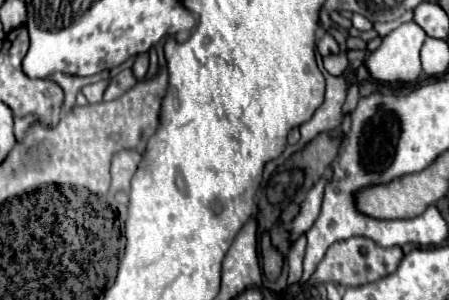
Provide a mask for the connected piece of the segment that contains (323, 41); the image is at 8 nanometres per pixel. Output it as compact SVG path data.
M325 33L325 35L319 39L317 49L319 49L319 53L321 53L323 57L325 57L325 55L331 55L331 53L339 53L339 45L337 45L337 41L335 41L329 33Z

